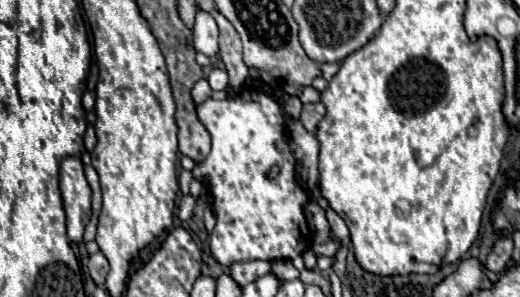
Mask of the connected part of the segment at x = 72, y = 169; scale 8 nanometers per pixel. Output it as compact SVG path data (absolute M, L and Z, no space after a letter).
M68 156L60 162L60 194L66 212L68 236L72 242L80 242L84 226L92 216L92 190L78 156Z

